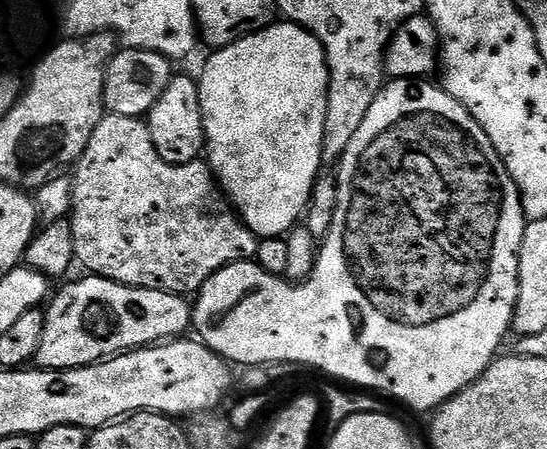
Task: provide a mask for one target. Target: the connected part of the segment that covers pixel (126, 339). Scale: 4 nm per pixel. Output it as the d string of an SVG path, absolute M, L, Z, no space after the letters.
M94 276L70 282L63 284L68 286L61 287L59 298L52 297L46 307L45 332L34 361L38 369L72 370L92 366L128 350L182 339L186 335L183 333L192 329L193 306L184 295L122 286Z

